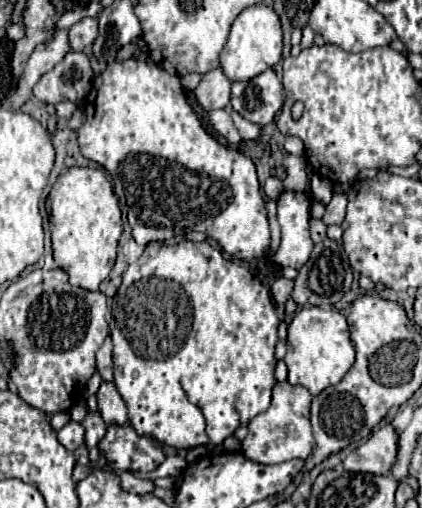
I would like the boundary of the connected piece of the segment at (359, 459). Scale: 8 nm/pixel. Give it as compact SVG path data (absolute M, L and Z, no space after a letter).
M386 424L374 432L374 436L352 450L344 458L344 468L348 472L370 472L388 476L398 456L398 432L392 424Z

